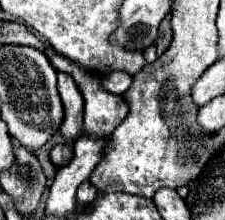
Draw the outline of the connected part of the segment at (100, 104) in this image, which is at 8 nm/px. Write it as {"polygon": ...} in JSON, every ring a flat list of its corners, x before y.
{"polygon":[[53,50,45,52,55,66,55,70,67,72,75,78,83,98,85,98,85,120,83,120,83,134,85,136,97,136,105,138,109,136,127,116,129,106,123,100,123,96,109,94,101,88,99,76,75,66,67,58,55,54]]}

